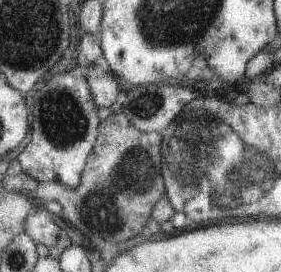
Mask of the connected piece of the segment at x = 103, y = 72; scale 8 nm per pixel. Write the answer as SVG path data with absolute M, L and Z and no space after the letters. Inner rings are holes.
M99 57L85 74L95 107L99 110L112 106L119 94L119 84L107 61Z

